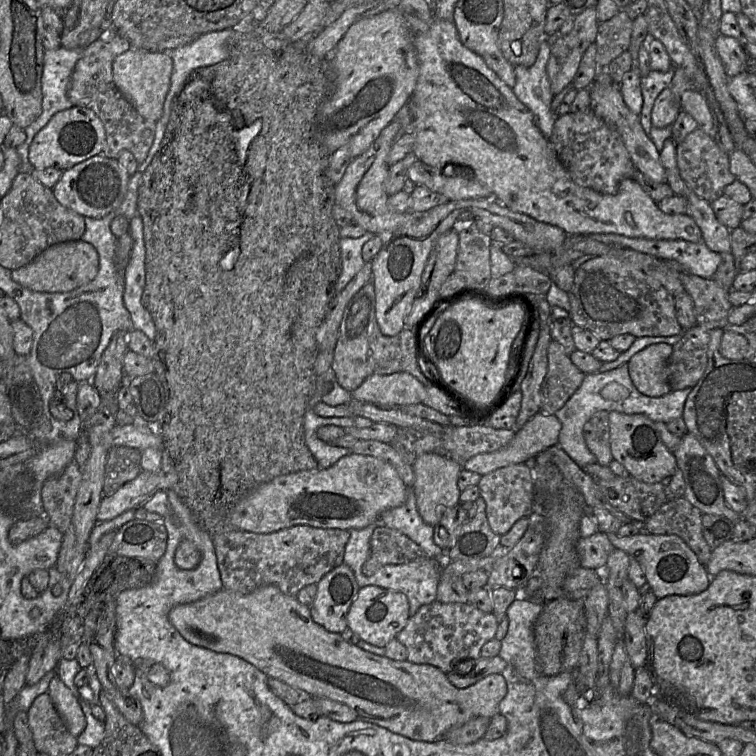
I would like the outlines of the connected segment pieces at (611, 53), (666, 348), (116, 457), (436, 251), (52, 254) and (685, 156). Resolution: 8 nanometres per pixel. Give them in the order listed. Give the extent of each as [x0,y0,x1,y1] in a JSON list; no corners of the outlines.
[[596,10,633,69],[627,343,671,397],[103,446,141,495],[406,229,459,337],[11,239,99,293],[676,127,736,203]]

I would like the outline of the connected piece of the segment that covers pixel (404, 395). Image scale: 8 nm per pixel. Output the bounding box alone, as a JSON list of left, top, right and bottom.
[351,372,426,406]

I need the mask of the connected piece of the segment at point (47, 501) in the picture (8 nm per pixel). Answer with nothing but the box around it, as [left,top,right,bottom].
[42,461,81,534]

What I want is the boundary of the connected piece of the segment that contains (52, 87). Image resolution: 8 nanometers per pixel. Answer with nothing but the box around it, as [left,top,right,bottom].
[16,49,83,173]

